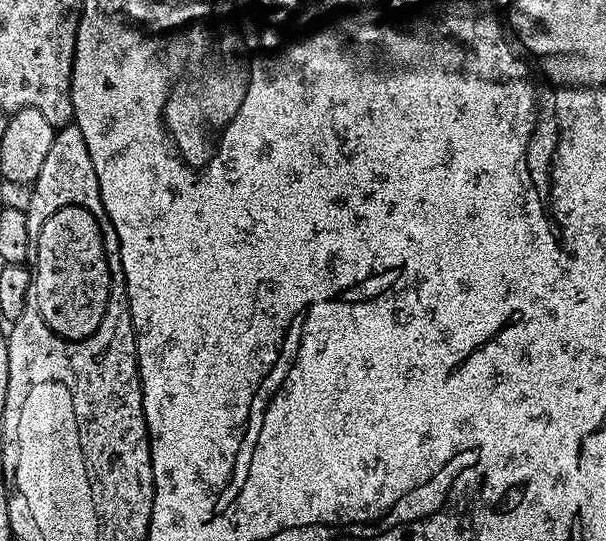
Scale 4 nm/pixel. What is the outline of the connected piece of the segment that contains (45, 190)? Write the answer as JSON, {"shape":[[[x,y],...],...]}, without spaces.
{"shape":[[[68,125],[56,130],[53,146],[49,148],[49,154],[41,164],[41,173],[37,173],[30,191],[31,200],[25,203],[25,210],[29,221],[29,237],[33,241],[41,233],[42,223],[63,206],[75,204],[83,206],[95,216],[103,215],[103,202],[97,185],[97,173],[89,157],[89,145],[85,145],[85,137],[81,137],[79,127]]]}

